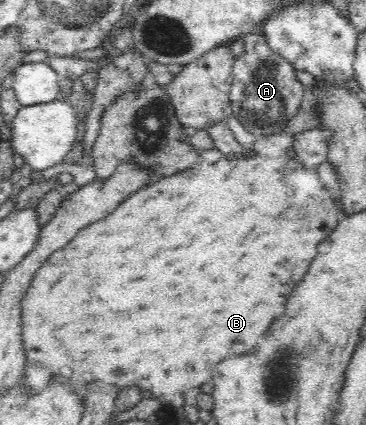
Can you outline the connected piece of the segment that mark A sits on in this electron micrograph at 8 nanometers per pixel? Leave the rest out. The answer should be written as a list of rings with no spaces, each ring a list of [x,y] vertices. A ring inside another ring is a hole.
[[[258,30],[246,33],[243,38],[245,50],[235,59],[232,68],[231,116],[256,137],[269,137],[280,133],[300,111],[306,86],[297,79],[293,66],[268,48],[265,36]]]

